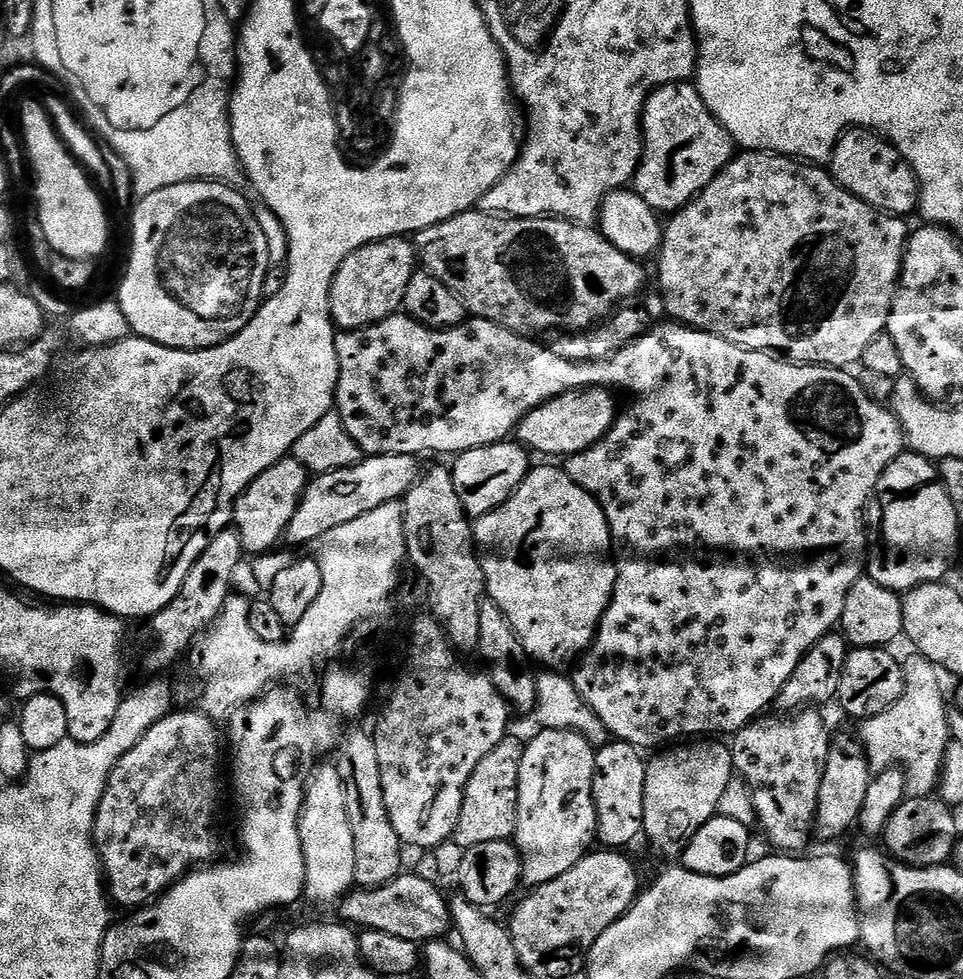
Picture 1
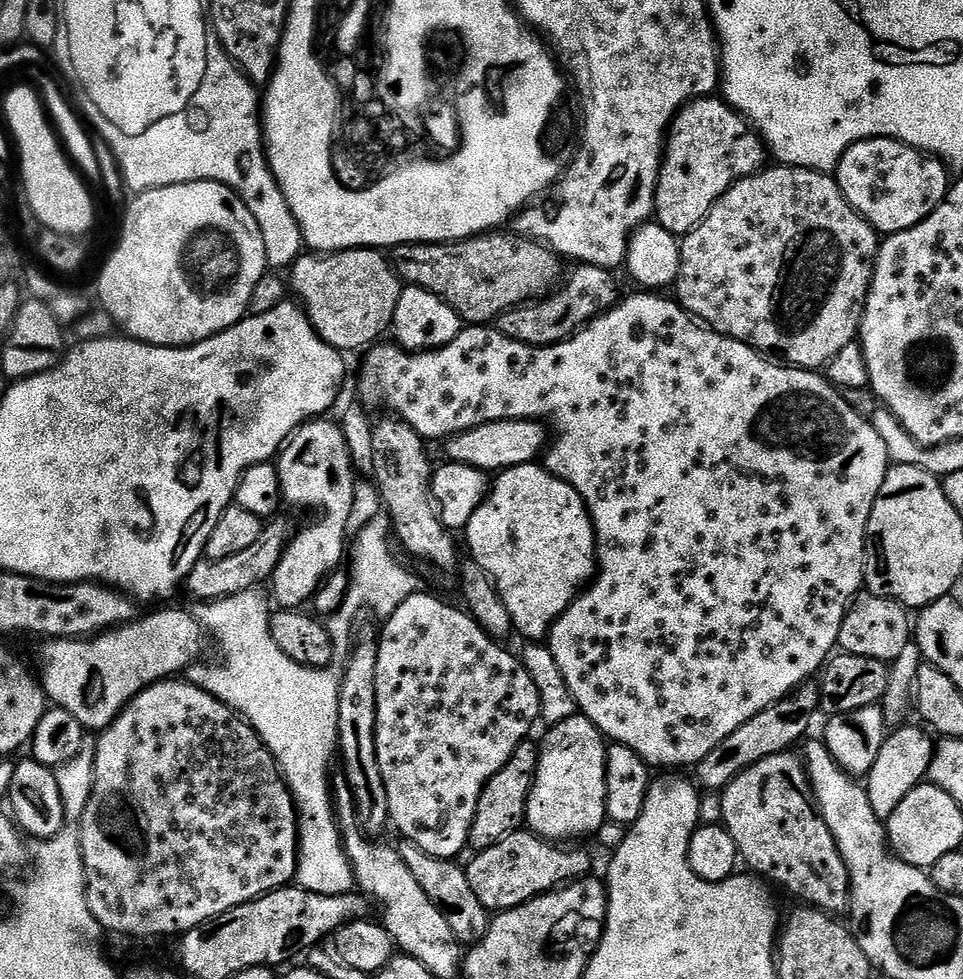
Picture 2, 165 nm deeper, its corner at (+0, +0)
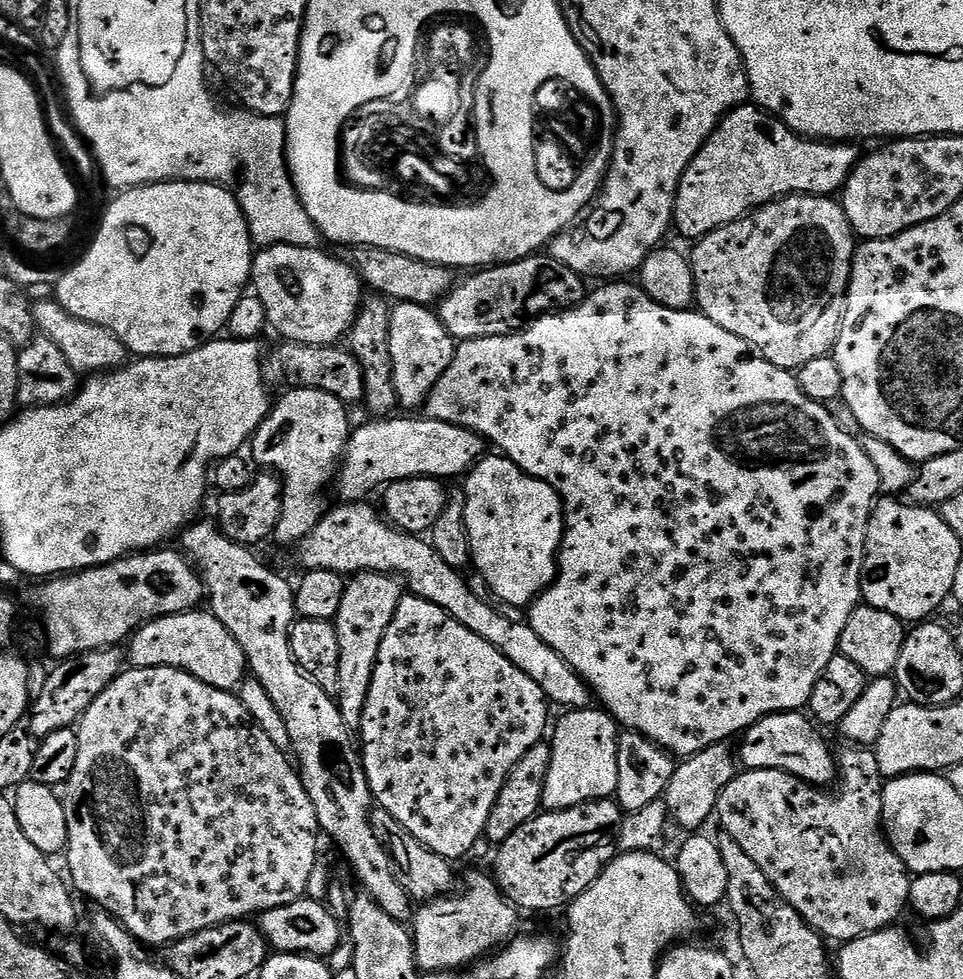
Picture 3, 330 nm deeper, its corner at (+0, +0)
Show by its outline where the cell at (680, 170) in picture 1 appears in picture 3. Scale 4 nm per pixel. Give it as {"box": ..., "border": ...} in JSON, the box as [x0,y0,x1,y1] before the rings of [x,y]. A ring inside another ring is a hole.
{"box":[674,102,862,242],"border":[[[745,102],[739,108],[733,108],[720,125],[710,134],[710,138],[706,138],[706,142],[702,146],[702,150],[698,150],[698,154],[694,154],[694,158],[690,162],[690,166],[686,166],[686,174],[682,174],[682,182],[676,191],[676,210],[674,213],[675,231],[680,231],[689,242],[695,242],[700,237],[705,236],[708,232],[718,230],[722,226],[726,226],[735,220],[741,220],[750,212],[761,208],[763,204],[769,204],[771,200],[781,200],[784,196],[831,196],[835,197],[837,193],[843,189],[844,183],[850,178],[852,171],[856,169],[857,160],[861,159],[862,152],[859,152],[857,145],[852,142],[825,142],[822,140],[810,140],[807,136],[797,136],[791,132],[785,124],[777,116],[769,116],[763,108],[752,102]]]}

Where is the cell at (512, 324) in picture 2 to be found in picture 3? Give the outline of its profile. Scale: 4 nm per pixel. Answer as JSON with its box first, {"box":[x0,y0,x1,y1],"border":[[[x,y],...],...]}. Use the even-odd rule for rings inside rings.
{"box":[438,254,586,342],"border":[[[547,254],[510,260],[465,276],[468,277],[461,284],[453,283],[438,305],[440,320],[457,342],[512,336],[542,316],[577,308],[586,298],[585,277]]]}

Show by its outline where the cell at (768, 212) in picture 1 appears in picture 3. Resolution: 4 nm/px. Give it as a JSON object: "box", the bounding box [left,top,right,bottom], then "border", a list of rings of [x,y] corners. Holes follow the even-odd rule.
{"box":[690,195,858,370],"border":[[[790,195],[784,196],[781,200],[771,200],[769,204],[763,204],[761,208],[748,213],[741,220],[735,220],[718,230],[708,232],[695,241],[693,248],[696,249],[690,252],[690,263],[696,287],[695,307],[703,316],[710,318],[710,322],[718,322],[718,326],[722,326],[722,330],[730,330],[730,334],[734,334],[752,345],[759,355],[774,366],[799,370],[802,366],[806,366],[806,362],[814,362],[814,358],[822,358],[835,349],[848,297],[848,283],[852,277],[852,260],[856,257],[857,247],[858,237],[852,231],[850,222],[844,213],[844,205],[839,199],[831,196]]]}

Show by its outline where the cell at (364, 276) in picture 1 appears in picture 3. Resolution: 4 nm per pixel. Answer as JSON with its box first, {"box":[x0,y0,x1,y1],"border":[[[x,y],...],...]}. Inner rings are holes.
{"box":[251,244,366,344],"border":[[[279,244],[260,248],[252,257],[251,291],[262,298],[271,331],[276,331],[280,338],[293,344],[336,344],[343,341],[354,326],[360,306],[366,299],[366,285],[355,267],[347,259],[339,260],[320,251],[319,247]]]}

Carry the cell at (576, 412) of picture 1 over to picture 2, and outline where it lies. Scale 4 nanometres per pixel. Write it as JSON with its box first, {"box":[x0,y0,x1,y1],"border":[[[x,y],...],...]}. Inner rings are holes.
{"box":[446,420,550,474],"border":[[[488,420],[482,426],[472,428],[470,431],[459,432],[457,436],[449,436],[446,441],[448,447],[447,459],[454,464],[474,466],[478,470],[489,474],[499,474],[514,466],[531,464],[537,459],[536,455],[545,451],[550,440],[549,429],[539,420]]]}

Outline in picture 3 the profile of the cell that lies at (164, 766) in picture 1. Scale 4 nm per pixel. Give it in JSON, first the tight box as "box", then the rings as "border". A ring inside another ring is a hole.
{"box":[62,667,322,946],"border":[[[129,667],[118,678],[114,678],[110,686],[98,694],[98,698],[94,698],[86,714],[80,717],[76,733],[78,762],[74,762],[74,770],[66,785],[68,793],[62,796],[68,827],[67,875],[71,887],[77,893],[80,891],[86,899],[93,900],[99,911],[113,916],[135,940],[145,946],[167,946],[207,928],[229,924],[231,920],[252,918],[278,906],[305,899],[310,874],[314,874],[318,866],[316,855],[320,852],[322,841],[318,814],[314,814],[314,802],[310,802],[306,786],[302,786],[297,765],[289,759],[285,749],[270,742],[266,730],[258,726],[250,710],[246,710],[240,701],[239,695],[218,690],[177,668],[165,670]]]}

